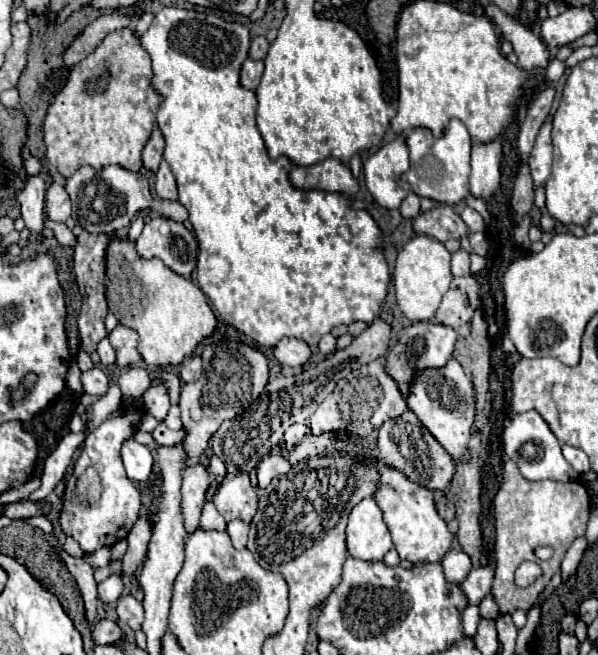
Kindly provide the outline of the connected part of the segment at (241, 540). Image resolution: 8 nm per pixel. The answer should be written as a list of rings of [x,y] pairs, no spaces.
[[[240,519],[230,521],[228,523],[228,535],[230,535],[236,549],[244,549],[246,541],[248,541],[248,523],[242,523]]]

